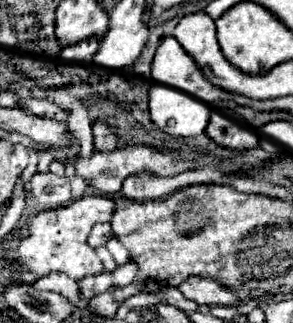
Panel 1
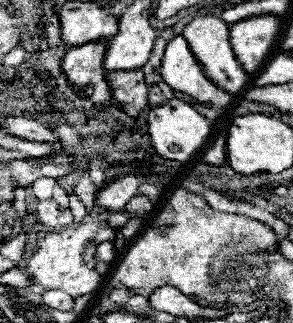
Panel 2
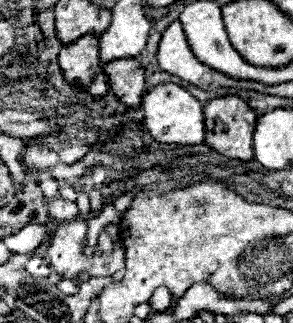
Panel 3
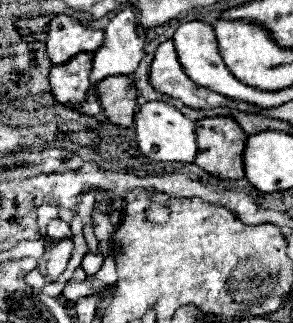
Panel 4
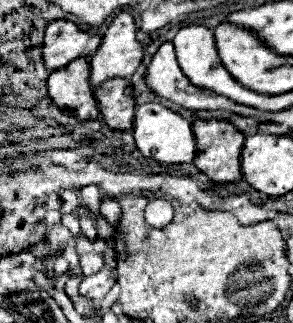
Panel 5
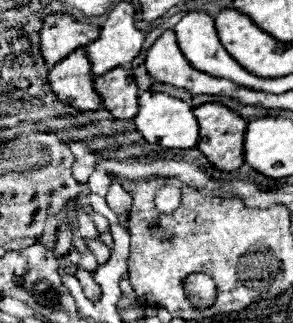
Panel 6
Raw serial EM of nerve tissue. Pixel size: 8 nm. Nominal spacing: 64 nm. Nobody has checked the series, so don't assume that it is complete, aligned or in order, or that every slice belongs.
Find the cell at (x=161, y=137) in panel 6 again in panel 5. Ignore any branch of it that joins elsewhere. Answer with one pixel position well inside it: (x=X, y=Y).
(x=160, y=133)

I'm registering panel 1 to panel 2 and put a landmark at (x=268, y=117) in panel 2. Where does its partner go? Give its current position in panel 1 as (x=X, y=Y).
(x=282, y=129)

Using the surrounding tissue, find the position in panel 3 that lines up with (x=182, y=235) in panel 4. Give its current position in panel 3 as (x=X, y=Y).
(x=191, y=218)

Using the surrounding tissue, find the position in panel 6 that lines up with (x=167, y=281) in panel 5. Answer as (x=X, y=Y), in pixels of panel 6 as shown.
(x=177, y=265)

